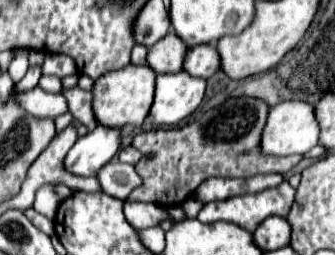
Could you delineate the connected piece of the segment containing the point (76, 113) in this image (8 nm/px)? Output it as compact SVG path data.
M80 87L64 89L62 95L68 101L68 109L70 109L74 121L86 125L88 131L92 131L98 125L96 117L94 117L94 111L92 111L92 95L88 91L82 91Z

